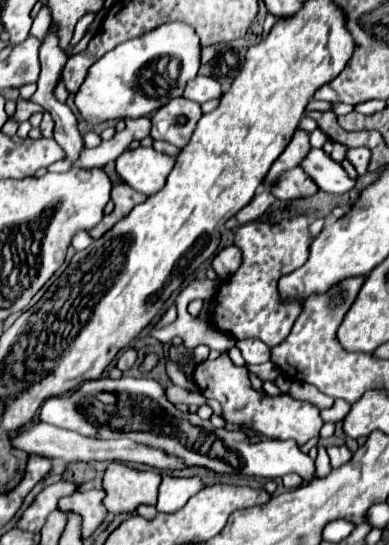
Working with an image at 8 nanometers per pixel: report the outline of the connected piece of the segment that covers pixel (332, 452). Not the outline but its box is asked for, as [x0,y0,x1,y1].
[326,446,352,468]

